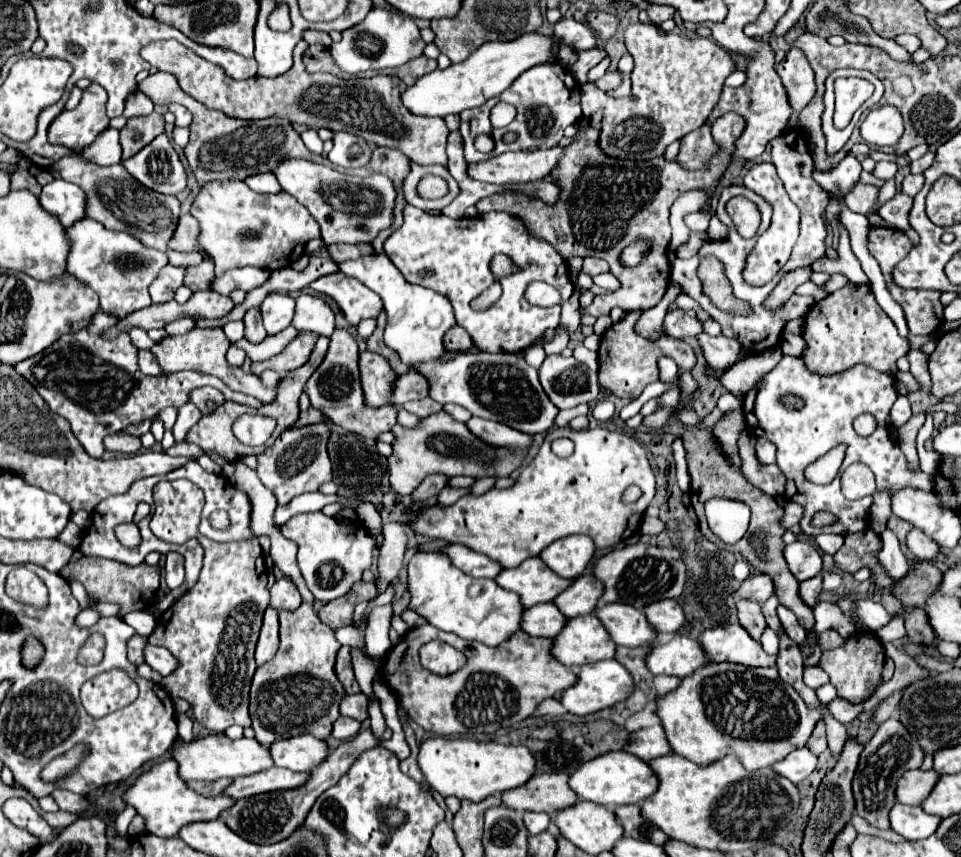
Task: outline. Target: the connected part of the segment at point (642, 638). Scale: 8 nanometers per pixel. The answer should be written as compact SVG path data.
M611 603L595 609L595 615L605 623L605 629L613 635L617 645L641 647L651 645L657 637L657 631L649 625L645 613L635 607Z

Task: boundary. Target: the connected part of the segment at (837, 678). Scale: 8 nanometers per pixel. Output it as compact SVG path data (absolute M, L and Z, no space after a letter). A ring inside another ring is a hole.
M857 633L855 637L849 637L845 645L833 651L823 651L819 667L829 675L839 697L849 699L851 703L861 703L869 695L871 687L881 679L883 661L885 661L885 651L881 647L879 637L873 633Z

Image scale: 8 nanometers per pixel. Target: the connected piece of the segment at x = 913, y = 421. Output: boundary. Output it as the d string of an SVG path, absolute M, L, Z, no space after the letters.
M913 415L903 427L899 427L899 445L905 457L909 459L911 469L919 467L919 457L917 457L917 433L921 425L925 423L925 415Z

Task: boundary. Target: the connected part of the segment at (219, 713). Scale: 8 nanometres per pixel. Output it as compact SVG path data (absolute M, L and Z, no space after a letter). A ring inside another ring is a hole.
M203 539L205 561L199 575L199 581L193 589L189 589L169 611L157 619L157 627L151 633L149 641L153 645L167 647L171 655L179 661L179 667L161 679L161 689L171 697L181 697L191 705L193 719L207 727L213 733L223 733L229 725L237 723L241 727L249 727L251 719L247 713L249 707L249 685L255 673L255 643L261 629L263 613L269 605L269 589L267 589L267 567L265 557L255 539L251 541L235 541L235 543L215 543Z

